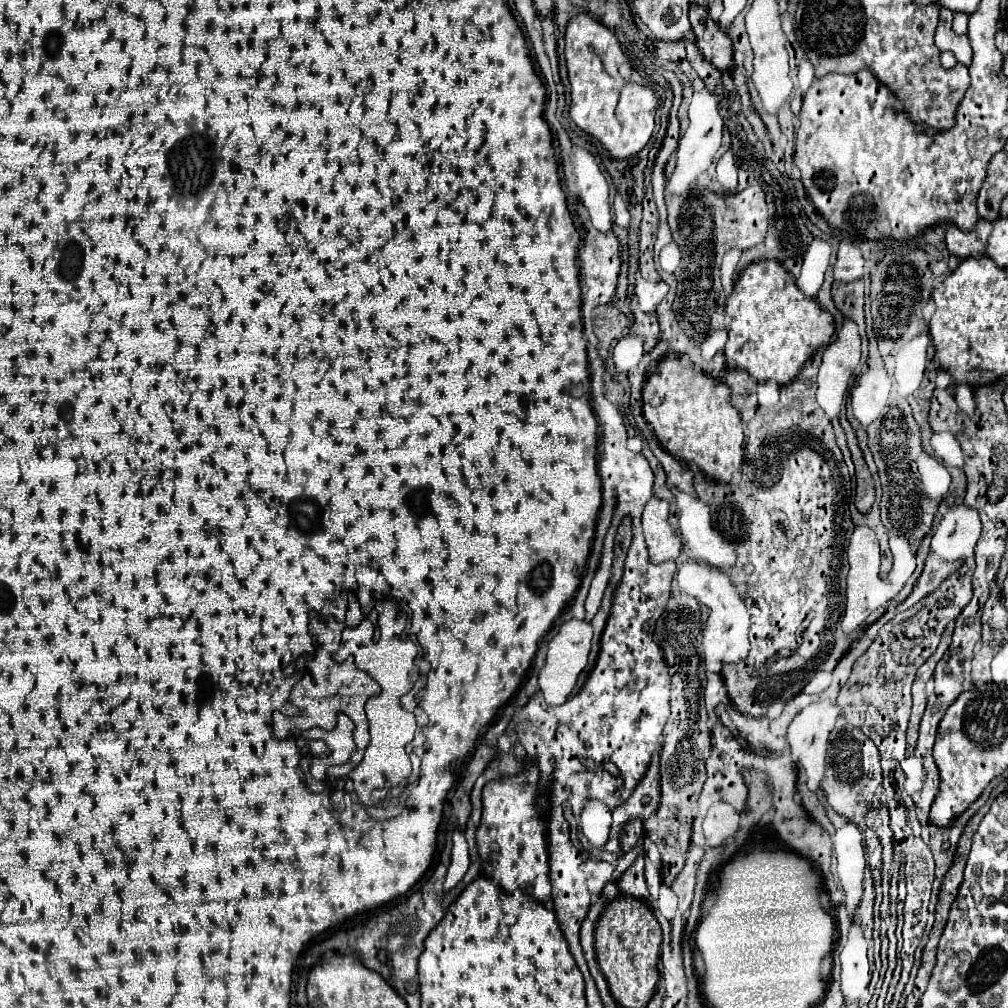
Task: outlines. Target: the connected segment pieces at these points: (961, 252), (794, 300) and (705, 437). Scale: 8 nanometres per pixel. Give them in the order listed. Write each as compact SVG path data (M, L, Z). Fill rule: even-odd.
M980 220L980 226L976 226L974 232L962 232L962 230L956 230L956 226L948 226L946 248L950 254L958 256L960 260L968 256L984 254L990 230L992 230L992 224L988 220Z
M760 260L750 264L734 284L732 296L726 300L728 322L728 342L724 348L728 364L734 364L738 370L746 370L756 382L774 380L778 386L790 384L804 366L810 364L814 352L826 346L834 334L834 318L826 312L814 298L800 294L800 288L794 284L792 276L780 266L780 262Z
M670 354L656 366L654 374L648 376L644 384L642 402L644 402L642 406L644 418L652 424L660 446L676 460L696 464L710 480L716 482L730 482L732 476L740 472L744 460L744 426L738 410L730 404L730 390L724 382L718 382L702 372L696 372L688 364L680 364L678 356Z

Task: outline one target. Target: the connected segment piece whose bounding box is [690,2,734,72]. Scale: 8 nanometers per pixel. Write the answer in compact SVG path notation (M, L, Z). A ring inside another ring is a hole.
M690 6L690 24L696 34L696 44L704 58L712 62L712 66L720 72L730 72L734 64L734 52L730 38L720 30L712 18L708 18L708 10L704 6Z

